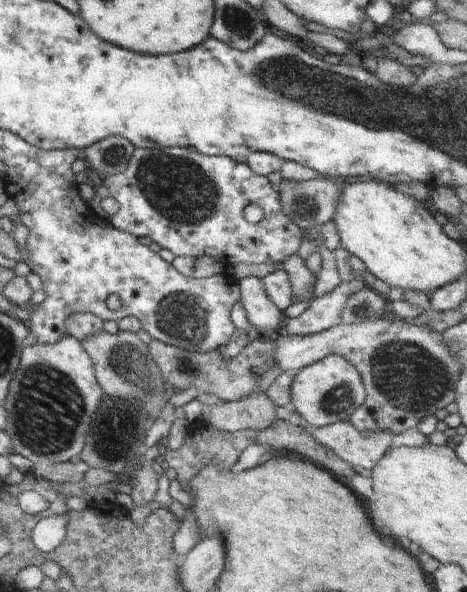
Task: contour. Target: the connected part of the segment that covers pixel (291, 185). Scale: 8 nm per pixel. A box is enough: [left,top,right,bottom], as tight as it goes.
[278,175,341,231]

